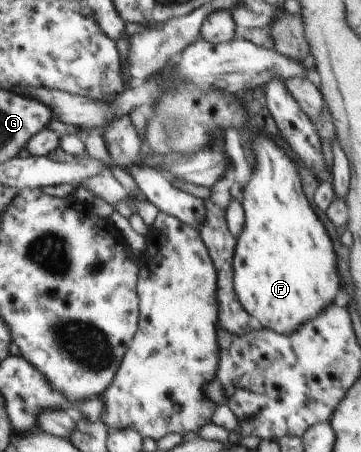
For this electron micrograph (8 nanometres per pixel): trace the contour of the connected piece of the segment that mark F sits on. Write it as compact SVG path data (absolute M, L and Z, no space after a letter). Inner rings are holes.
M257 133L251 139L251 149L255 153L255 169L249 183L241 189L245 223L243 231L236 238L233 287L244 310L255 317L263 328L279 335L291 335L303 323L319 317L323 309L331 305L331 301L338 302L345 298L342 281L337 277L339 269L333 241L303 192L298 165L267 136L265 133ZM337 291L341 293L341 299L335 299Z

